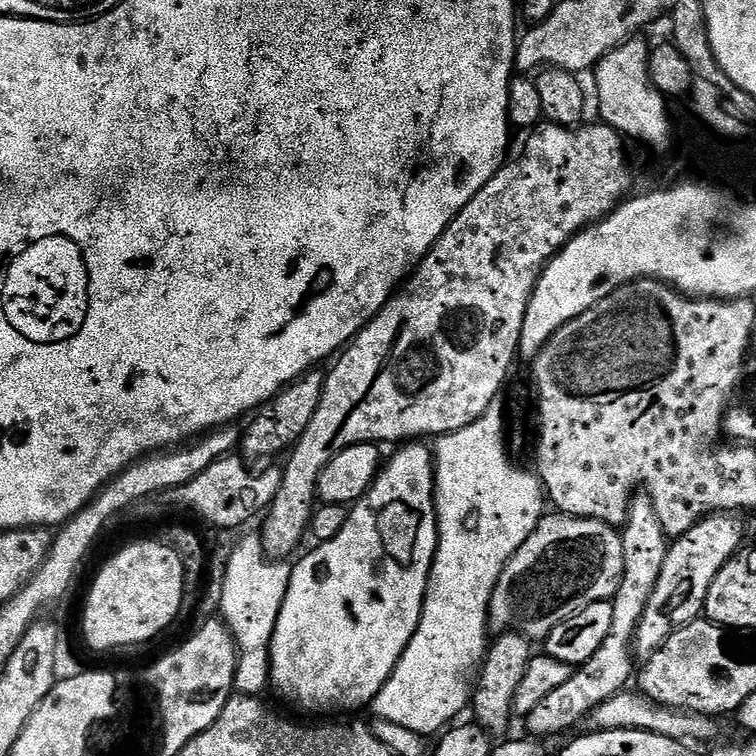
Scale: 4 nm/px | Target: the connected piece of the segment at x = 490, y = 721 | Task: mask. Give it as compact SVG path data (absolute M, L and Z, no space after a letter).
M506 632L497 635L489 643L483 661L478 669L478 679L470 701L470 712L473 712L475 723L479 724L489 736L500 738L505 735L508 723L514 720L512 707L514 694L518 694L518 685L526 675L526 666L530 666L534 655L533 641L527 640L518 632Z

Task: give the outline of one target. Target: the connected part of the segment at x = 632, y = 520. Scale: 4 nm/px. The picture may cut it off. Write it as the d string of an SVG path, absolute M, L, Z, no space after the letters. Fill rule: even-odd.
M646 494L633 496L632 505L628 508L628 518L622 525L624 573L622 586L618 586L611 598L614 619L610 621L610 634L606 634L602 646L594 650L587 664L579 665L563 686L558 686L558 690L553 690L536 709L530 710L526 724L533 737L545 738L544 736L556 736L559 732L570 731L602 702L614 698L629 687L628 679L631 676L633 679L634 676L632 660L634 661L638 622L642 620L642 610L646 610L646 602L650 602L650 594L654 594L654 586L658 586L658 574L662 574L669 547L670 540L658 522L654 502Z

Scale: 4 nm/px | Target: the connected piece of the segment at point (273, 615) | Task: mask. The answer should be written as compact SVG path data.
M259 535L242 537L228 560L224 585L220 588L219 615L236 642L238 659L234 688L239 695L259 697L260 691L269 687L272 674L270 646L291 577L291 567L283 559L269 555Z

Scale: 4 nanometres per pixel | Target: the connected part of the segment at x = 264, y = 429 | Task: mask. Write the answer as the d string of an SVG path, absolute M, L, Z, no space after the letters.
M309 370L297 380L293 380L288 387L281 388L280 393L273 400L267 400L260 405L255 415L247 421L248 429L246 427L243 429L242 439L238 445L245 461L268 462L271 461L268 460L271 456L276 456L279 452L287 453L296 447L306 426L310 426L310 418L314 418L314 410L318 410L318 402L322 398L324 389L324 378L323 371Z

